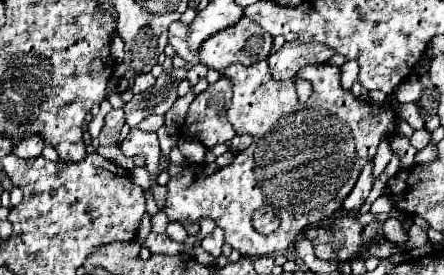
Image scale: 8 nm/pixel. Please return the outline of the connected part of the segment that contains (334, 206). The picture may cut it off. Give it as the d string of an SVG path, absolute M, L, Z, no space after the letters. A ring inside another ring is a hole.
M266 61L254 63L250 67L230 65L222 75L232 83L232 105L228 109L228 119L236 133L252 135L252 145L238 153L232 165L226 165L208 177L200 173L200 167L186 165L186 173L182 177L174 177L166 185L168 199L164 213L178 221L184 217L190 217L192 221L194 217L214 219L214 223L224 229L226 243L244 257L282 253L290 247L290 243L294 243L306 225L314 225L342 207L342 201L352 191L364 165L374 159L378 145L396 133L396 111L388 103L368 103L356 99L350 91L344 91L340 87L340 69L332 65L310 65L298 71L298 77L308 79L314 89L306 105L298 103L292 79L280 83L272 81ZM266 199L270 199L270 207L280 217L280 229L270 235L262 235L252 227L252 215L258 207L266 205Z

